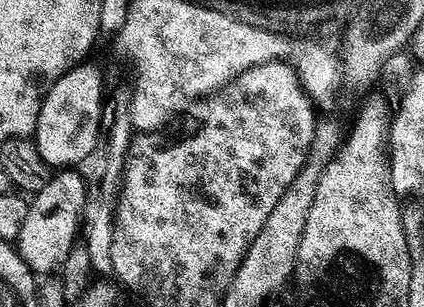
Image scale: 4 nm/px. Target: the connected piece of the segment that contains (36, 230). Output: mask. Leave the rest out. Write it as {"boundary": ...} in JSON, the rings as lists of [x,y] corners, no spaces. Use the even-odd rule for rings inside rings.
{"boundary":[[[72,168],[53,173],[46,185],[35,191],[34,197],[28,203],[28,215],[26,224],[22,224],[18,249],[22,260],[37,275],[43,276],[52,269],[55,271],[60,268],[71,246],[78,241],[78,231],[81,229],[84,216],[86,178],[76,173],[80,172]]]}

